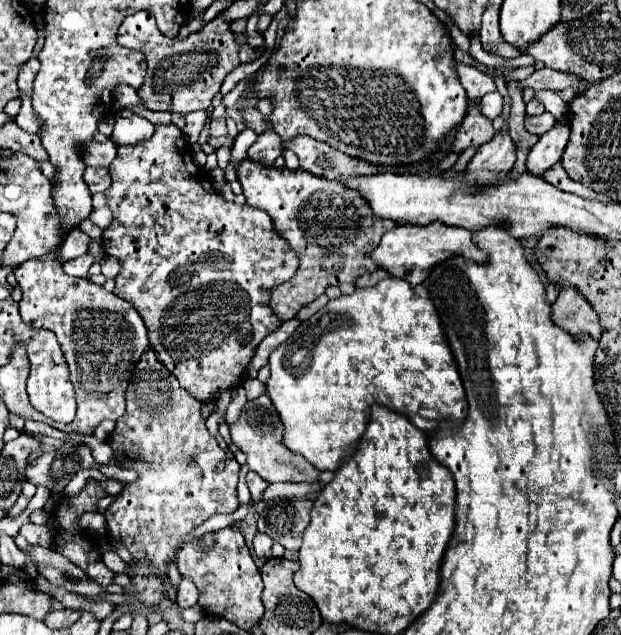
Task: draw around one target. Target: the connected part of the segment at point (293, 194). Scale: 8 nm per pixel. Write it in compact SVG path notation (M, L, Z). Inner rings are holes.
M245 159L235 169L247 203L269 213L277 233L297 251L301 259L297 275L271 291L269 305L277 317L283 321L293 319L301 307L323 295L329 285L339 285L343 281L351 283L357 277L379 269L377 261L371 259L371 253L381 243L383 233L397 227L397 223L377 217L359 193L341 181L313 177L303 169L277 169L251 159Z

